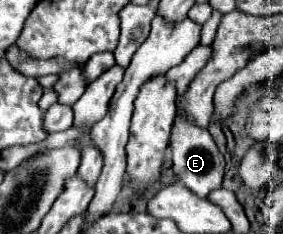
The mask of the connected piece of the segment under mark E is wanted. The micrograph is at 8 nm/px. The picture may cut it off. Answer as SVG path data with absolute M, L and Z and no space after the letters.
M179 117L173 125L171 151L173 151L173 171L185 183L187 189L197 193L199 197L207 197L213 189L221 187L225 159L219 153L219 149L215 145L213 137L209 135L209 131L201 131L199 127L193 127L183 117Z

